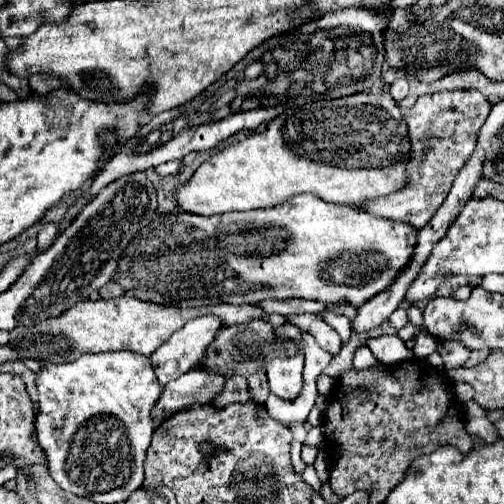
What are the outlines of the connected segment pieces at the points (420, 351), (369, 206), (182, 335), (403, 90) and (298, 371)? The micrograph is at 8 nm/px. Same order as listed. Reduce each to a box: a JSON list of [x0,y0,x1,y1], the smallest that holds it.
[[412,333,436,357],[360,91,490,231],[150,315,224,385],[390,79,408,101],[264,357,304,399]]

